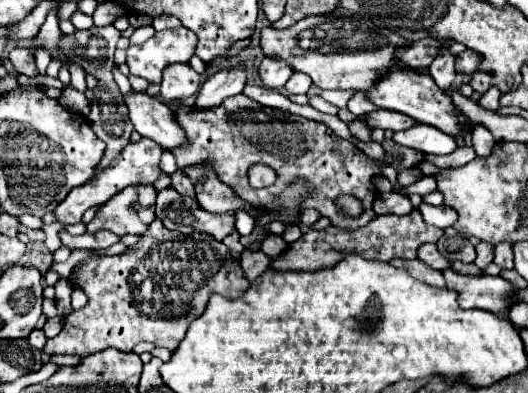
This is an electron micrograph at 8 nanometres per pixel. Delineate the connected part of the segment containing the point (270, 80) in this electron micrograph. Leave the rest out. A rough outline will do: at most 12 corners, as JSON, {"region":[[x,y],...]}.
{"region":[[264,57],[258,75],[268,89],[284,87],[294,69]]}

